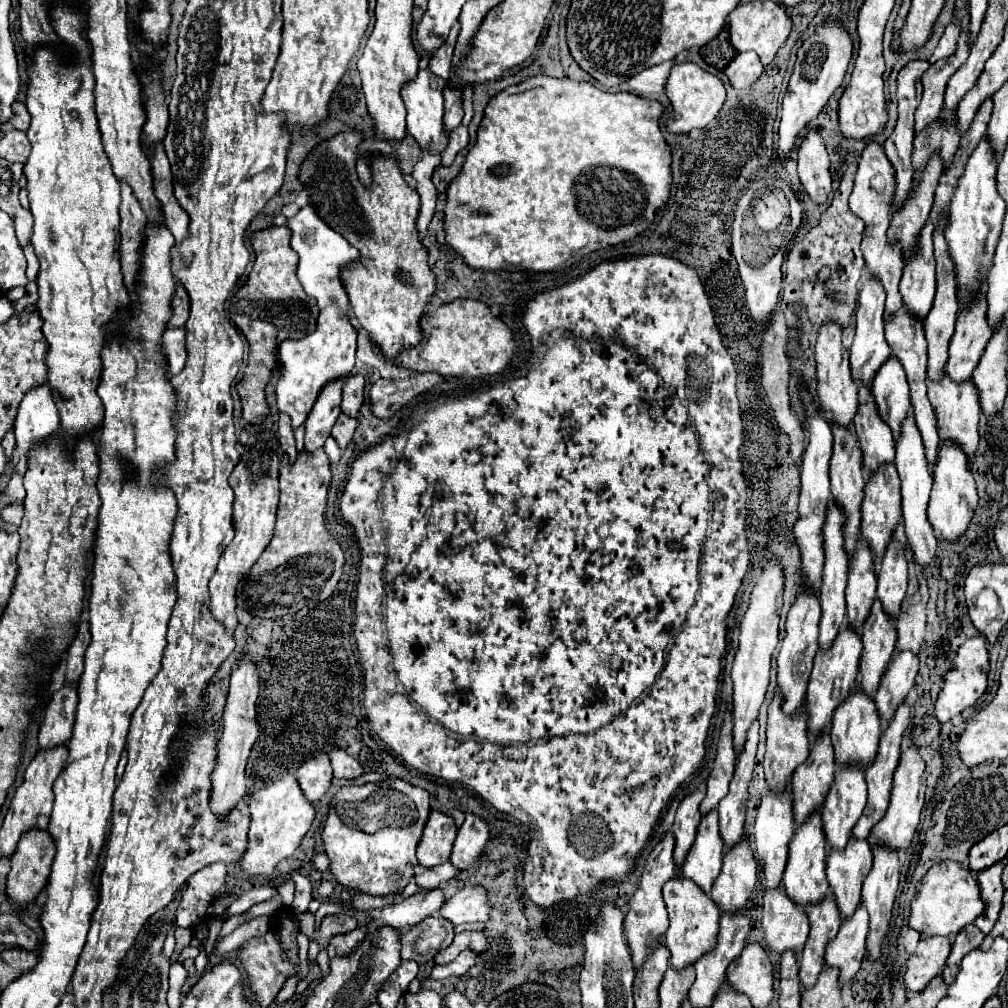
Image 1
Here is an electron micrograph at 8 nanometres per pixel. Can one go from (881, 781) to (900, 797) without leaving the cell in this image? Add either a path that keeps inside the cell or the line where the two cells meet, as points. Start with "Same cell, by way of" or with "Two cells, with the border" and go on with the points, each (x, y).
Two cells, with the border (867, 839), (874, 825), (877, 825), (882, 820), (883, 814), (886, 814), (892, 790), (893, 774), (898, 768), (901, 751)

